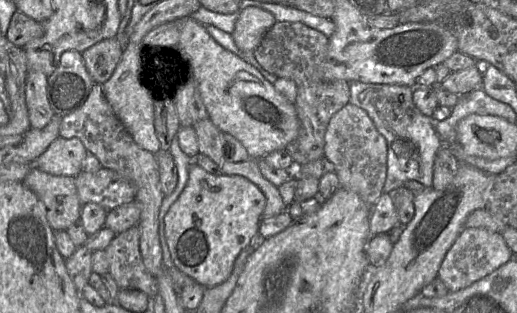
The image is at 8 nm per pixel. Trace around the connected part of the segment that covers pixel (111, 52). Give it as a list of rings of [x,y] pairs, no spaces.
[[[112,37],[104,39],[82,52],[85,66],[96,84],[102,85],[109,80],[123,51],[124,48],[116,37]]]

